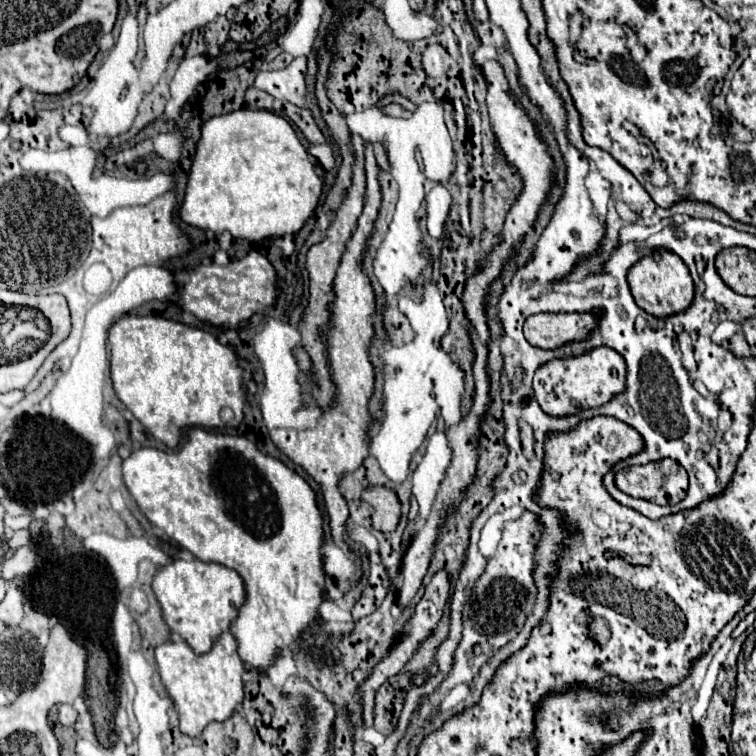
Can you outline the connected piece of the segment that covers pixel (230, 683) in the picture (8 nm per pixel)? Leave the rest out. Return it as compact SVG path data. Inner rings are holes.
M222 632L206 654L194 654L186 642L164 642L156 646L154 656L162 684L178 710L180 730L188 736L200 736L212 720L222 722L230 718L244 698L244 662L238 656L236 642L230 632Z

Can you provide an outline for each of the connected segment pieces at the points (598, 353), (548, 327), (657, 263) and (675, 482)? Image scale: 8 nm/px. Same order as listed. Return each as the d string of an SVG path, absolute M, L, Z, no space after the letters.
M592 348L580 356L556 358L542 364L534 372L534 396L540 408L550 416L576 414L582 408L596 408L624 390L626 364L624 358L612 348Z
M534 314L524 322L524 338L538 348L558 348L570 340L584 340L596 326L594 314Z
M658 250L640 258L630 270L628 270L628 286L630 286L630 292L636 300L636 304L646 310L648 314L654 314L654 316L668 316L668 314L676 314L676 312L682 312L686 310L690 304L692 304L692 298L694 298L694 282L690 278L690 272L688 272L688 266L680 260L680 256L676 256L674 252L668 252L668 250Z
M658 460L644 465L628 466L614 474L614 484L620 492L644 498L654 504L678 504L688 490L688 474L670 460Z

